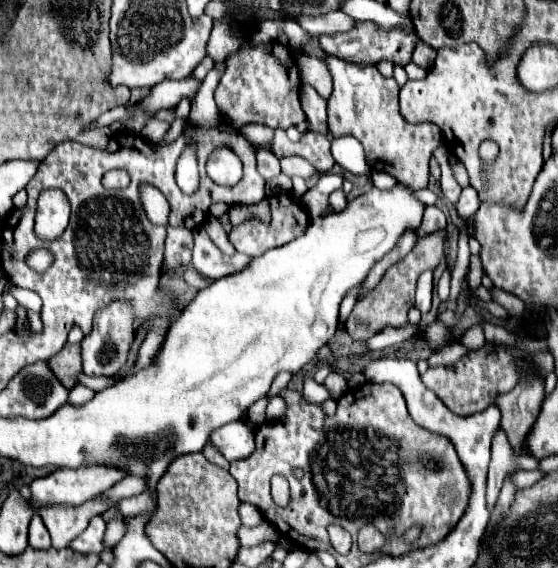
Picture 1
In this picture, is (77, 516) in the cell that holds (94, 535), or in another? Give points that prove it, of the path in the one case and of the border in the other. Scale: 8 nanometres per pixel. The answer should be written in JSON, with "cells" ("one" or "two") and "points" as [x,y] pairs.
{"cells":"two","points":[[68,547],[68,545],[76,537],[78,537],[80,533],[83,533],[86,530],[86,527],[88,527],[90,519],[94,515],[102,514]]}

